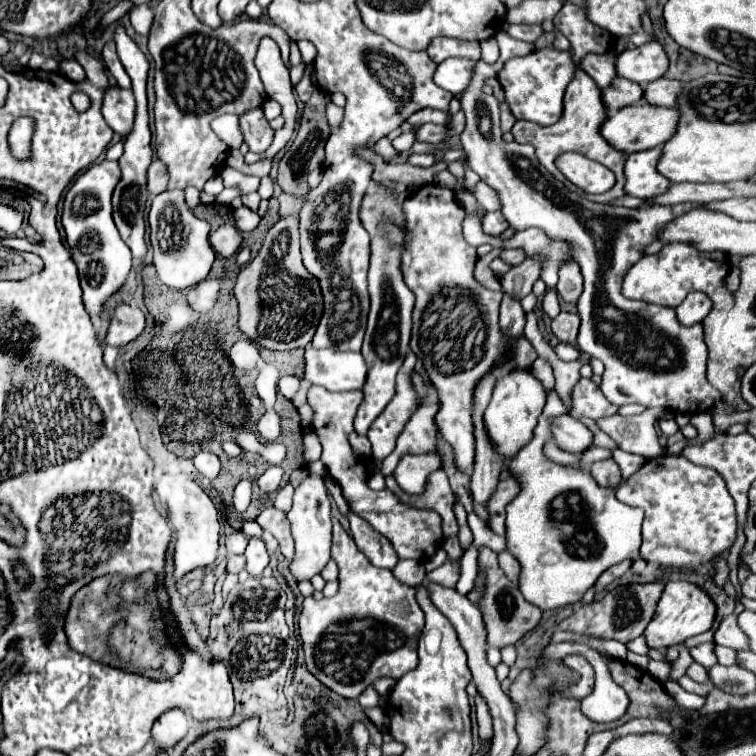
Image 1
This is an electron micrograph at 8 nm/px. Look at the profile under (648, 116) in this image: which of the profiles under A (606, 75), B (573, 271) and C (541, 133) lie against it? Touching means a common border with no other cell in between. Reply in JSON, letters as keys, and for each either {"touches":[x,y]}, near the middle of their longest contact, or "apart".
{"A":"apart","B":"apart","C":{"touches":[606,140]}}

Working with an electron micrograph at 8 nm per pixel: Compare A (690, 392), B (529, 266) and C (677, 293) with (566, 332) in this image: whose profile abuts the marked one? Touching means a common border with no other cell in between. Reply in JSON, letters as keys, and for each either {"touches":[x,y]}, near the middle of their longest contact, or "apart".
{"A":{"touches":[579,325]},"B":"apart","C":"apart"}

